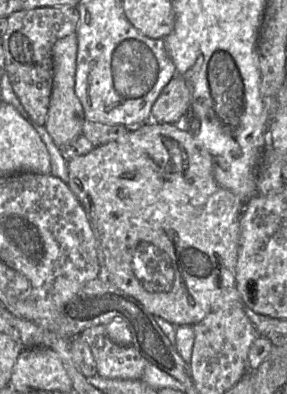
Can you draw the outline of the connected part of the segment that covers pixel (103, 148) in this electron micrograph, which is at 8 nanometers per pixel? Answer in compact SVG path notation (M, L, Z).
M145 122L144 125L130 128L121 139L94 147L89 153L67 162L70 190L84 207L100 251L102 276L112 285L139 301L148 312L177 326L195 325L210 313L232 304L242 303L236 287L235 268L240 240L240 218L244 204L231 191L218 185L212 172L210 155L195 139L191 131L181 124Z

